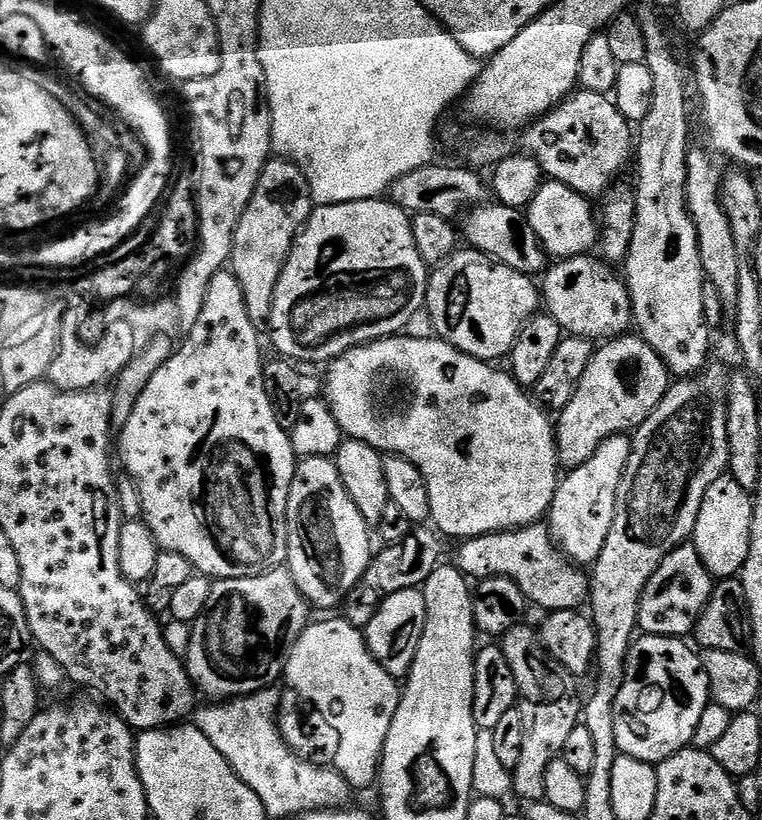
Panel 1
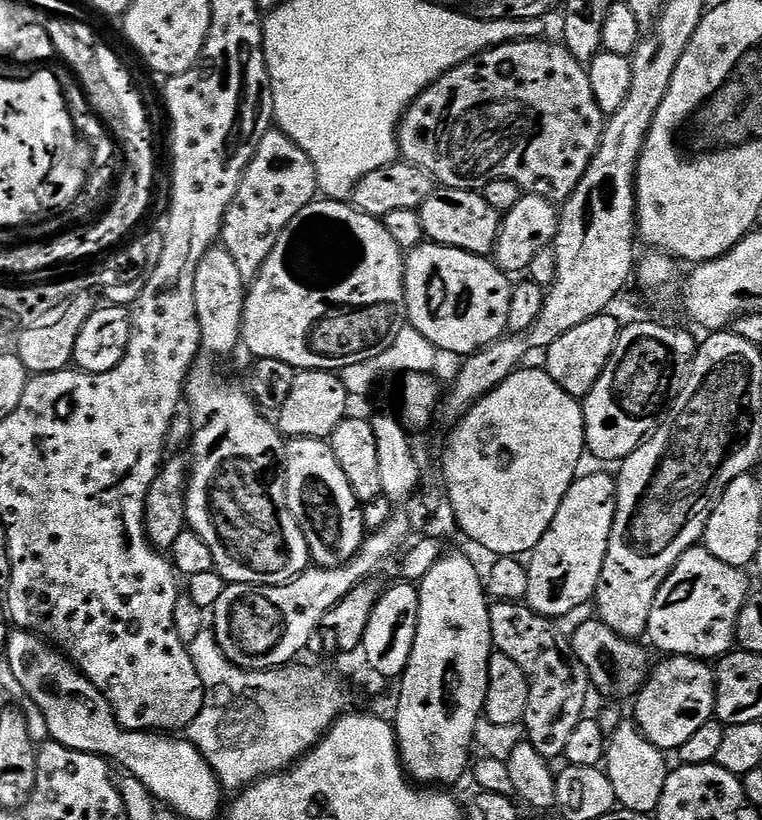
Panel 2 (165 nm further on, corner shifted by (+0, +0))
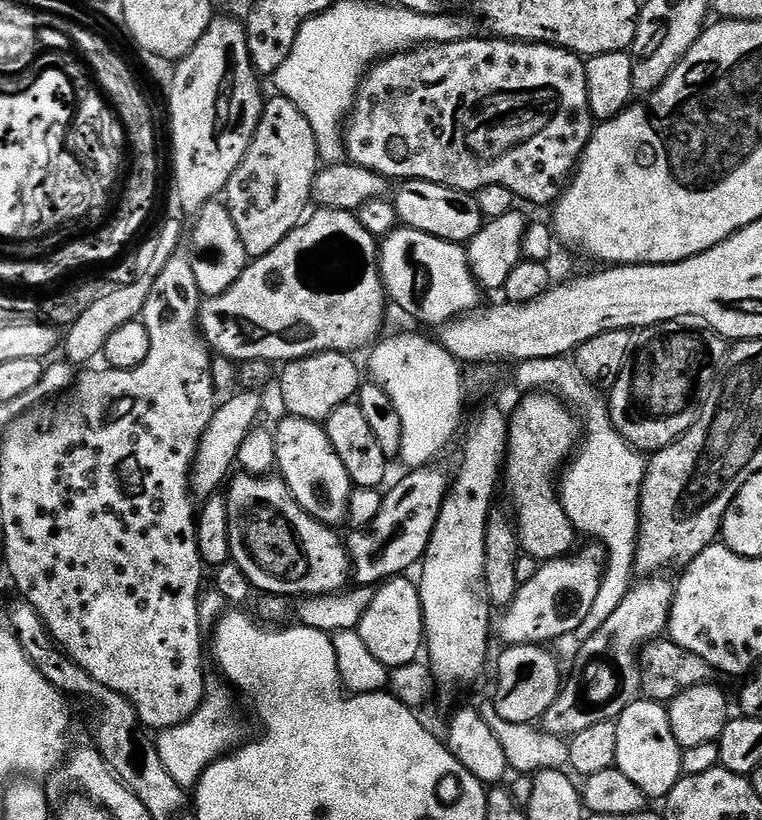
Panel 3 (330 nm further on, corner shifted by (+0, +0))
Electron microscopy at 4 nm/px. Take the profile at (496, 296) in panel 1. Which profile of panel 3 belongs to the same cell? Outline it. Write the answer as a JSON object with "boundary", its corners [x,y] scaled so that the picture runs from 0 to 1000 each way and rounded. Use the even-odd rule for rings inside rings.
{"boundary":[[[521,276],[496,298],[499,338],[508,365],[556,395],[581,398],[631,370],[633,352],[619,337],[614,309],[605,299],[570,290],[554,280]]]}

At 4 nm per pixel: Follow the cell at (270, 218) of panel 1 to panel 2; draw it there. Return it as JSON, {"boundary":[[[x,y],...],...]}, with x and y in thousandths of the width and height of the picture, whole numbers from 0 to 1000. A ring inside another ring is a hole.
{"boundary":[[[354,159],[339,173],[333,193],[325,200],[320,216],[315,218],[312,232],[307,237],[307,246],[297,256],[294,268],[289,273],[287,296],[307,315],[312,334],[323,344],[333,343],[344,329],[349,315],[354,315],[354,305],[360,305],[360,295],[381,276],[381,266],[386,266],[403,249],[416,243],[417,226],[415,222],[415,209],[412,198],[392,180],[375,162],[366,159]]]}

